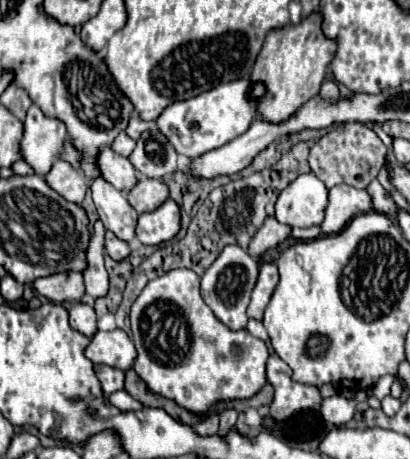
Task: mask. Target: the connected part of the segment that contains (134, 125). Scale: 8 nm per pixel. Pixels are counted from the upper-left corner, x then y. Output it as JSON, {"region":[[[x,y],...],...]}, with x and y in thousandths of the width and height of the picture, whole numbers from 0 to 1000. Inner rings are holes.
{"region":[[[322,253],[322,261],[312,266],[312,279],[302,283],[317,301],[327,301],[327,305],[337,305],[337,296],[351,288],[351,283],[371,283],[371,279],[380,279],[380,266],[351,266],[351,261],[341,261],[337,253]]]}

